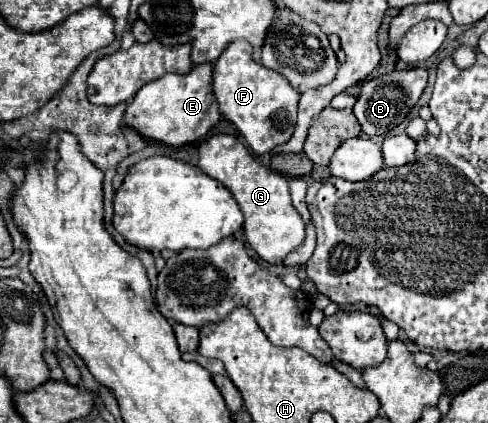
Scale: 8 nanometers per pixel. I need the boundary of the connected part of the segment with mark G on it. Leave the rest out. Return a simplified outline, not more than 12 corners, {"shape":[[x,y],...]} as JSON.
{"shape":[[231,135],[200,144],[198,168],[244,212],[268,264],[304,242],[290,178]]}

